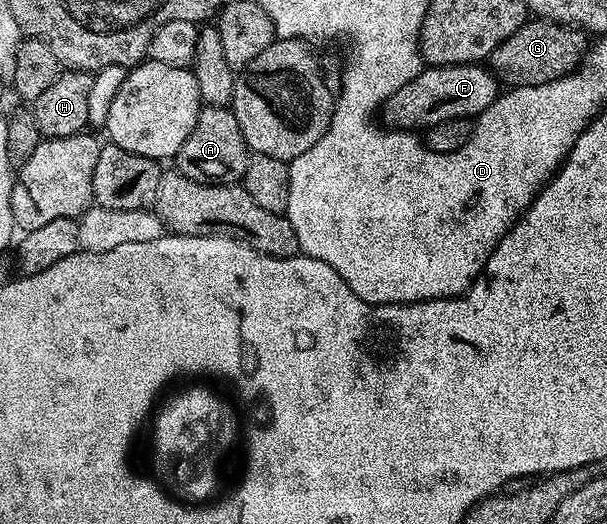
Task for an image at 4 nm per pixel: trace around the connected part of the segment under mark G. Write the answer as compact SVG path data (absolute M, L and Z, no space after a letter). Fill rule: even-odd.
M541 18L527 19L512 35L504 38L496 50L488 57L491 69L507 85L543 84L567 76L581 65L587 51L587 33L573 24L559 24L557 20ZM506 79L506 80L505 80Z

